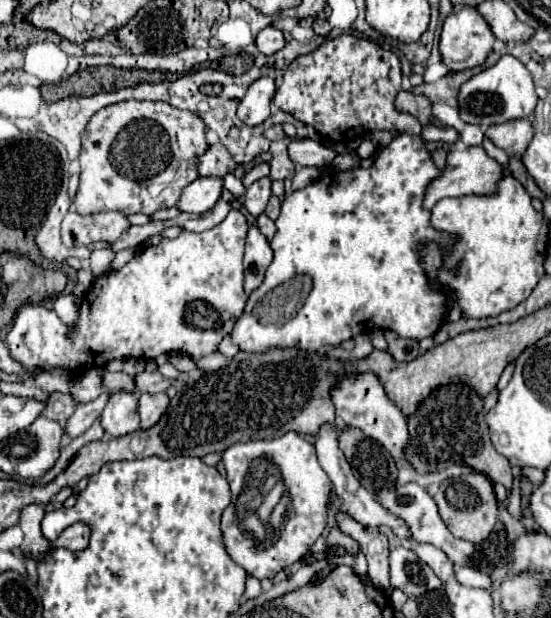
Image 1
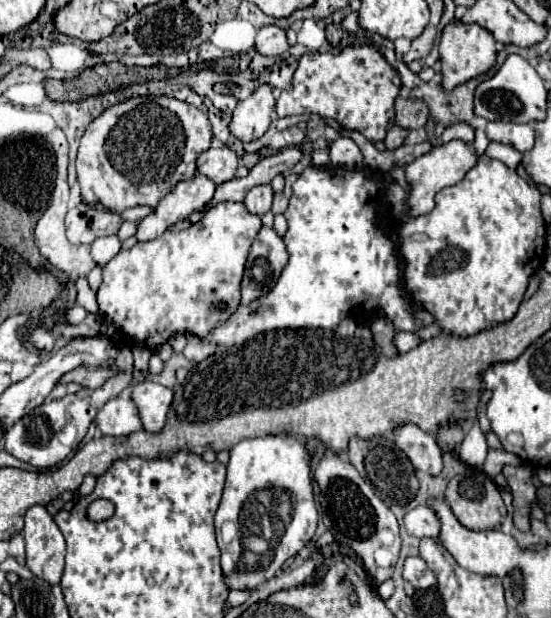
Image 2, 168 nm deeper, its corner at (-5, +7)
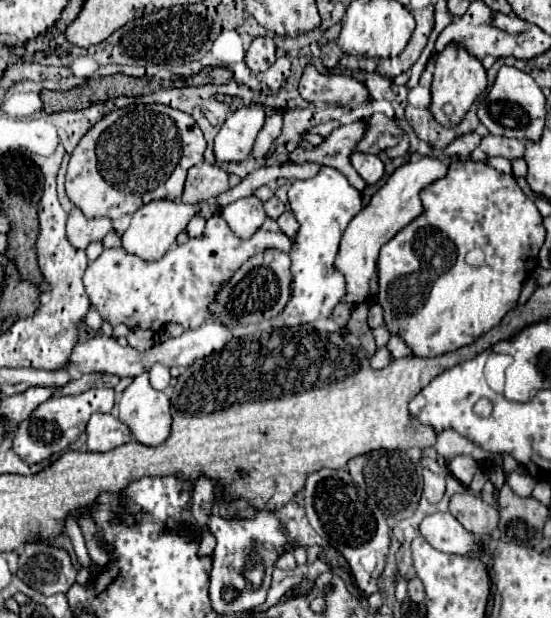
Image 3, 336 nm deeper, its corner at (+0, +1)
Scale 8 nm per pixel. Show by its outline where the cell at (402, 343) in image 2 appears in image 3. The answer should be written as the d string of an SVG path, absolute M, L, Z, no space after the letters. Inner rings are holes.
M380 347L380 349L376 351L376 355L370 359L370 363L372 363L372 367L376 367L376 369L388 367L388 365L392 363L392 355L390 355L388 347Z

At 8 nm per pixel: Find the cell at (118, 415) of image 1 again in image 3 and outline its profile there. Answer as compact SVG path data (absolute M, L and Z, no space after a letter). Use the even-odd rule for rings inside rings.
M94 413L86 425L88 451L110 451L132 441L132 431L112 413Z

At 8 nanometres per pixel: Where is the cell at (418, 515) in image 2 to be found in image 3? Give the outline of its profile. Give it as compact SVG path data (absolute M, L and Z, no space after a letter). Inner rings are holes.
M450 513L426 515L420 523L420 535L438 551L468 555L478 549L476 537L468 533Z

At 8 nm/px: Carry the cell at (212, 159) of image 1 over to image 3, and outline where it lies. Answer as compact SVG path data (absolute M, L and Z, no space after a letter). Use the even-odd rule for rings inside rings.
M204 161L202 165L194 165L188 171L182 201L202 203L220 195L226 189L228 189L228 173L220 165L212 165Z

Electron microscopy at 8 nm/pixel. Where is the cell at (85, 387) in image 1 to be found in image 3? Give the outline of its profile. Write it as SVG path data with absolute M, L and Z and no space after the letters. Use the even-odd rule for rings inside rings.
M90 389L80 395L70 395L70 397L58 397L58 399L48 399L40 407L36 407L28 419L24 419L12 439L12 451L28 465L40 463L44 459L50 459L52 455L64 453L76 439L78 435L86 429L86 423L92 413L102 411L108 413L114 405L116 393L114 389Z

